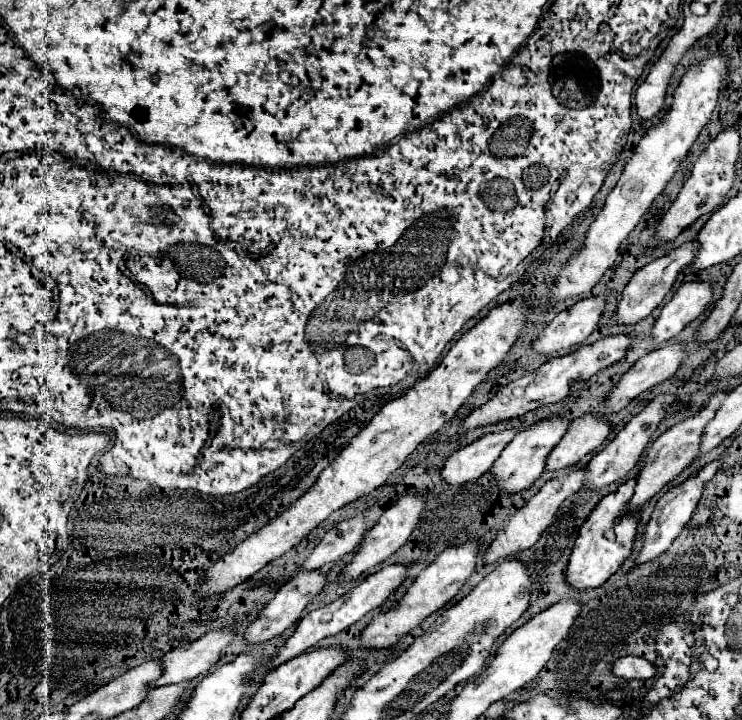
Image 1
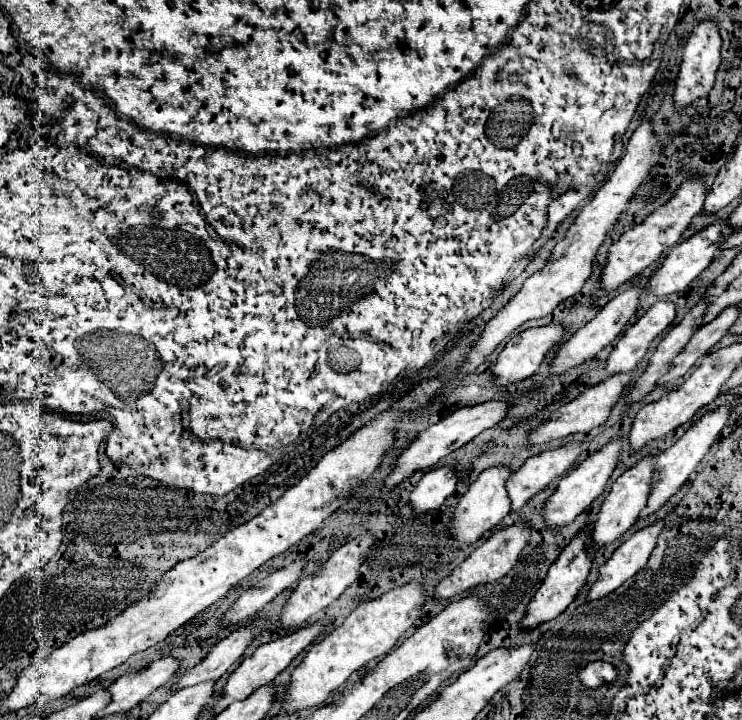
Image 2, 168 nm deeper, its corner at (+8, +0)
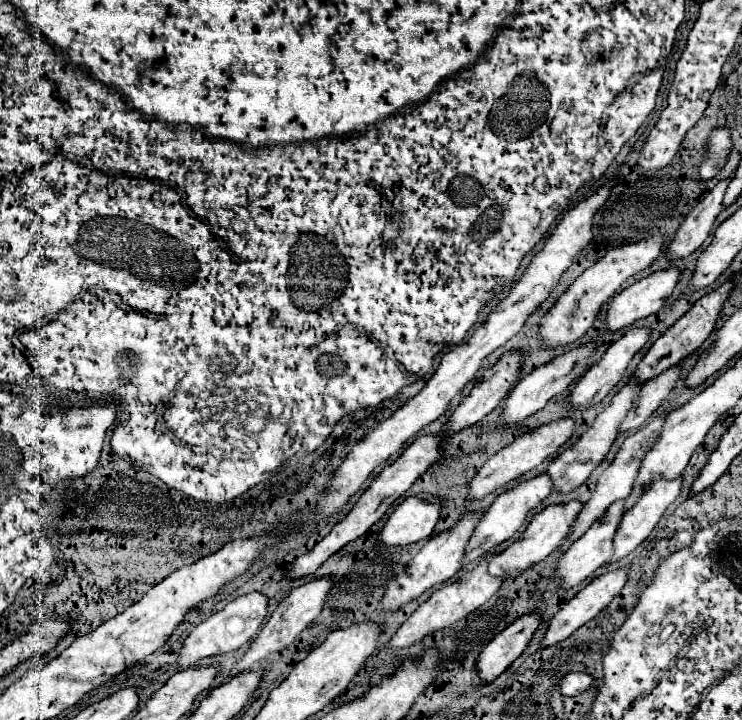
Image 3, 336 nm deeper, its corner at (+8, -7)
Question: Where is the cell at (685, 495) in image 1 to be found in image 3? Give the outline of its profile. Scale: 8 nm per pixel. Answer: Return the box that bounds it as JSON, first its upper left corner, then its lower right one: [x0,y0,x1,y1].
[539,567,629,649]

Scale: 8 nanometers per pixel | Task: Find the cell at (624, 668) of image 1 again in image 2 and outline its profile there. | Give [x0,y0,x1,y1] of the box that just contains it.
[579,660,619,688]

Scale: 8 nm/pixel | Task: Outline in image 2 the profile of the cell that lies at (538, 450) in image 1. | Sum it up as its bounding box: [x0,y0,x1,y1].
[451,464,515,550]

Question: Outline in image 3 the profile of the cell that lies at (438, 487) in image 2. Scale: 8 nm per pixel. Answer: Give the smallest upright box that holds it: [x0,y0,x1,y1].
[377,495,439,547]

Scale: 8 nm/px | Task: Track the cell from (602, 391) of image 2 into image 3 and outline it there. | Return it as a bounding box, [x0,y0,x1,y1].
[467,419,575,501]

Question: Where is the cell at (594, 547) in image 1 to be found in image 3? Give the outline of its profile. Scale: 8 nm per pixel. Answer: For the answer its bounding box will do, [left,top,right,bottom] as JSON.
[475,613,541,685]

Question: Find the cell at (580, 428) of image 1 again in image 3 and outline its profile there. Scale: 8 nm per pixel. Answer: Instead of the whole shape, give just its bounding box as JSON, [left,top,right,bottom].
[461,475,551,567]

